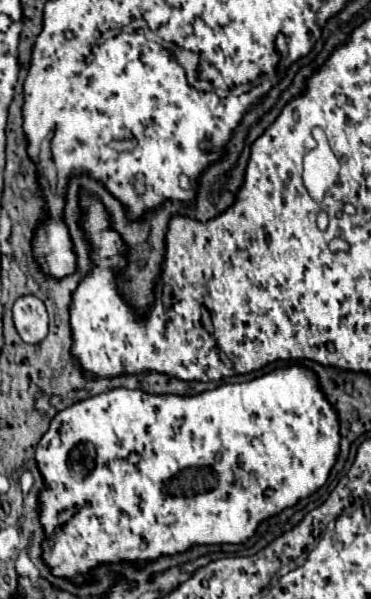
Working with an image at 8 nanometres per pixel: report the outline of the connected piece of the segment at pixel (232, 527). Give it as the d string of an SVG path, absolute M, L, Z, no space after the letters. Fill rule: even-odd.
M297 365L289 369L271 371L247 383L227 383L195 397L147 395L145 391L129 391L123 387L95 395L55 415L49 431L37 445L37 465L47 485L47 489L41 493L41 525L45 527L47 535L47 539L43 541L45 549L43 559L51 567L53 575L69 577L75 583L83 583L87 579L87 571L97 563L113 563L127 559L143 565L151 559L157 559L157 555L175 555L187 551L191 545L243 543L255 533L257 525L263 519L283 511L285 507L295 505L301 497L315 493L327 481L329 471L337 459L337 453L339 453L339 421L335 419L335 411L331 411L331 407L327 407L327 399L319 395L315 375ZM63 511L71 511L73 515L69 521L59 523L59 515Z

